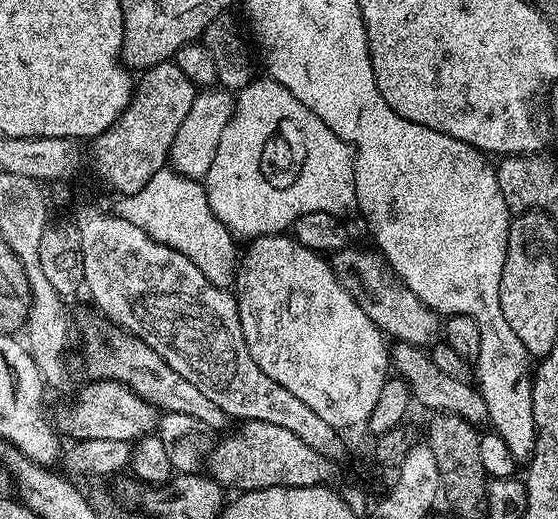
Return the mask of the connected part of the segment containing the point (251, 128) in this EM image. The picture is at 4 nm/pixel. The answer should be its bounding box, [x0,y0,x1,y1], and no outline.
[204,75,358,239]

